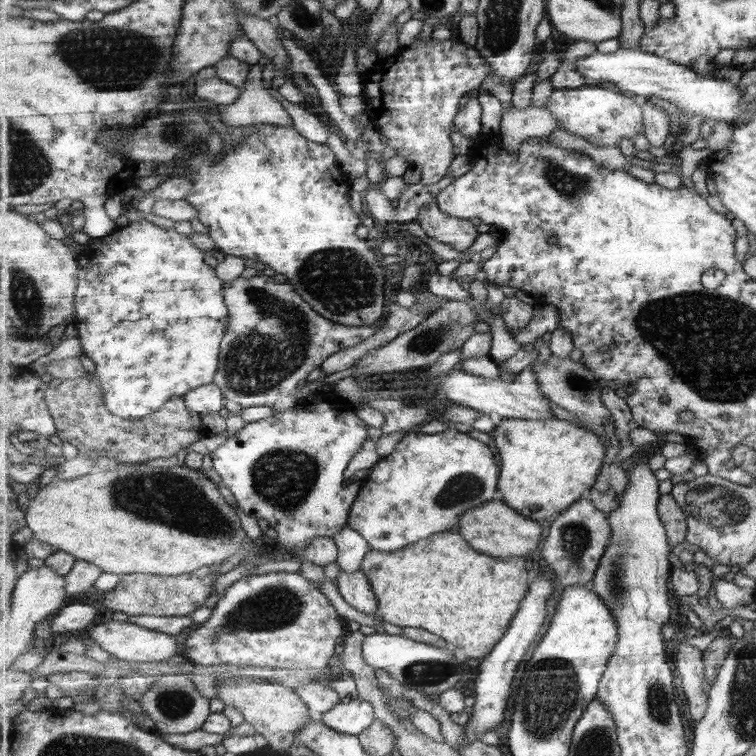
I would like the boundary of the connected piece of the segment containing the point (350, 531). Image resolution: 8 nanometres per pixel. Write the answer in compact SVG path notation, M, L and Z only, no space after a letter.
M348 523L335 535L338 546L338 561L340 570L355 573L363 566L365 555L371 550L370 544L363 535L359 534Z

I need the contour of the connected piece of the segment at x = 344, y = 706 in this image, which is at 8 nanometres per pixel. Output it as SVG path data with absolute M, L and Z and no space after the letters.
M360 696L339 703L334 709L320 714L320 717L329 727L358 737L377 720L373 704Z

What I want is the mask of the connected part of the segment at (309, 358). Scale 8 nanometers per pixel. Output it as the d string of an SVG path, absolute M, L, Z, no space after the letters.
M263 274L251 278L241 277L224 283L225 302L229 306L229 327L221 341L220 370L214 384L221 388L228 401L238 403L241 408L256 406L273 407L283 396L295 393L295 387L305 381L310 372L320 368L333 354L341 349L353 347L377 333L377 326L351 326L330 321L305 301L293 284L275 282Z

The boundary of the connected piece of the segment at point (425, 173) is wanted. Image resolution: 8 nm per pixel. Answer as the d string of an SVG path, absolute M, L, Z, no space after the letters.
M417 38L411 45L405 45L393 54L385 58L378 57L375 66L363 76L364 97L366 99L365 111L369 118L373 120L374 126L386 144L395 148L397 155L406 158L410 165L421 166L420 186L431 186L441 182L450 174L451 164L457 158L455 144L451 140L459 104L471 90L479 91L477 97L483 108L481 116L481 126L483 126L483 136L498 134L499 122L501 120L501 110L503 105L493 94L482 92L482 84L491 76L491 65L489 61L481 55L475 46L468 46L463 42L447 40L437 42L437 40L421 40Z

